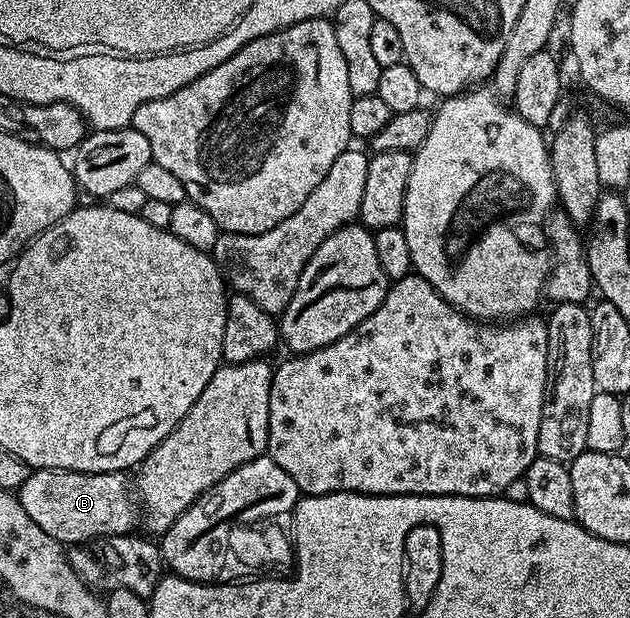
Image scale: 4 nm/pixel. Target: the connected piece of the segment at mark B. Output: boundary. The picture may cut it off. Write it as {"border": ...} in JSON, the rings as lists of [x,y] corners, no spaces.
{"border":[[[37,469],[18,491],[22,511],[65,547],[80,547],[84,541],[132,533],[138,525],[138,498],[127,472],[70,473],[66,469]]]}

